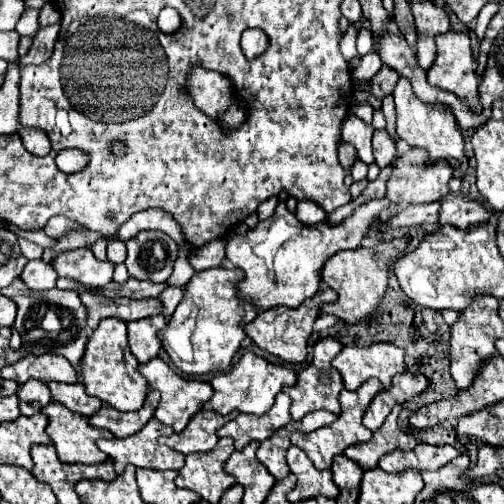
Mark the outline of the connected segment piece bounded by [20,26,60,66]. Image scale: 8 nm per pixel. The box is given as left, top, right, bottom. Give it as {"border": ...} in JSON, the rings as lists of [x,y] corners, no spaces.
{"border":[[[44,26],[38,30],[38,34],[34,36],[34,44],[32,50],[26,54],[26,58],[20,60],[20,64],[42,64],[52,56],[54,50],[54,42],[58,38],[60,26]]]}

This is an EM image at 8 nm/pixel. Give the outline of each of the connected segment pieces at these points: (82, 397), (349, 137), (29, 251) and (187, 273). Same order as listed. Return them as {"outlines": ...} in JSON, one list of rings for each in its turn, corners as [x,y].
{"outlines":[[[[82,382],[76,384],[48,384],[52,392],[52,400],[64,404],[76,414],[82,416],[92,416],[102,408],[102,402],[90,394],[86,394],[86,388],[82,388]]],[[[348,116],[344,120],[344,128],[342,128],[342,140],[350,142],[356,152],[358,152],[358,158],[366,164],[372,164],[374,162],[374,156],[372,156],[372,144],[370,144],[370,138],[372,138],[372,132],[374,128],[364,124],[360,118],[356,116]]],[[[18,236],[18,242],[20,242],[20,248],[22,248],[22,254],[24,254],[28,260],[40,258],[42,252],[44,252],[40,246],[36,246],[34,242],[30,242],[30,240],[26,240],[26,238],[20,238],[20,236]]],[[[180,244],[180,254],[178,254],[178,260],[176,260],[172,276],[167,280],[168,286],[183,287],[194,276],[194,270],[192,270],[192,266],[186,260],[190,252],[192,252],[190,244]]]]}

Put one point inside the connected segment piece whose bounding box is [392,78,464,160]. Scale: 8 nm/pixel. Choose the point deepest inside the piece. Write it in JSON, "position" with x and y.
{"position":[433,127]}

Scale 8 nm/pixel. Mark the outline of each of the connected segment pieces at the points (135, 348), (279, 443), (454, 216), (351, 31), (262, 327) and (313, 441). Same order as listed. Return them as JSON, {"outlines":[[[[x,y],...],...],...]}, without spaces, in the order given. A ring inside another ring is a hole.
{"outlines":[[[[150,316],[146,320],[134,320],[128,324],[130,350],[140,360],[140,364],[146,364],[148,360],[158,356],[158,350],[162,348],[160,330],[164,328],[164,324],[164,316]]],[[[292,422],[280,430],[276,430],[268,440],[264,440],[256,452],[258,460],[268,468],[268,472],[282,480],[284,476],[288,476],[290,468],[286,462],[286,450],[290,448],[290,434],[298,430],[298,424]]],[[[446,194],[440,202],[440,218],[438,222],[442,226],[450,224],[450,226],[456,226],[456,228],[470,228],[472,224],[482,224],[482,222],[488,222],[490,218],[490,212],[480,206],[478,202],[462,196],[462,194]]],[[[350,24],[340,40],[340,50],[342,50],[342,56],[346,60],[352,60],[352,58],[358,56],[358,52],[356,52],[356,36],[358,36],[358,28],[354,24]]],[[[322,288],[314,298],[302,302],[298,308],[286,308],[286,306],[278,306],[278,308],[270,308],[260,312],[250,324],[246,324],[246,334],[254,340],[256,346],[260,346],[262,350],[286,360],[286,362],[304,362],[308,356],[308,338],[312,336],[312,324],[314,320],[320,316],[320,308],[326,302],[338,300],[338,292],[334,292],[332,288]]],[[[368,380],[366,384],[362,384],[362,388],[358,388],[358,390],[354,390],[354,392],[350,392],[350,390],[342,390],[342,392],[340,392],[342,414],[338,416],[338,420],[336,420],[334,424],[330,424],[330,426],[318,428],[318,430],[308,432],[308,434],[306,434],[306,432],[294,432],[294,434],[292,434],[292,444],[298,446],[298,448],[302,448],[302,450],[308,454],[308,458],[314,462],[314,466],[316,466],[318,470],[326,470],[326,468],[330,468],[334,456],[342,454],[348,446],[370,440],[372,432],[364,428],[364,424],[362,424],[362,416],[364,416],[366,408],[370,406],[370,400],[374,400],[374,396],[376,396],[378,392],[382,392],[382,390],[384,390],[384,388],[382,388],[382,384],[380,384],[378,380]]]]}

